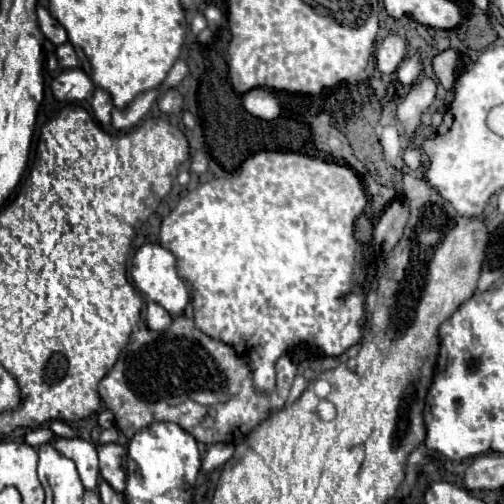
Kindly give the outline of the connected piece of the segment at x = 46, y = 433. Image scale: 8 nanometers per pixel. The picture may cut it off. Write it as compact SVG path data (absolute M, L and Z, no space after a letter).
M38 428L38 430L30 430L26 434L26 442L30 446L42 446L42 444L48 444L50 440L54 440L54 432L50 428Z

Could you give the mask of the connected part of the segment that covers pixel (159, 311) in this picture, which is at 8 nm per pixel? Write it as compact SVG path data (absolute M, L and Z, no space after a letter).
M148 302L146 322L148 322L148 328L152 328L156 332L164 332L172 324L172 316L168 312L164 312L164 308L160 308L156 302Z

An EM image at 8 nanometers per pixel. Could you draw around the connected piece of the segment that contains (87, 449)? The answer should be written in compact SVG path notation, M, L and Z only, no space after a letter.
M56 438L54 446L68 458L76 462L78 474L82 478L82 484L86 490L96 490L98 488L98 452L96 444L86 442L82 438Z

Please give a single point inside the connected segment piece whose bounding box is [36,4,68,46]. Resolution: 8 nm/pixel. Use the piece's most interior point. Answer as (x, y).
(50, 28)

